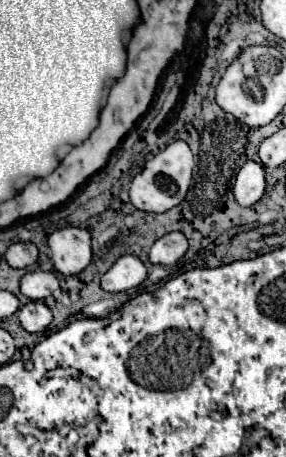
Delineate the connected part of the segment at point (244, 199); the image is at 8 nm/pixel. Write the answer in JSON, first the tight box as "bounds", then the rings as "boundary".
{"bounds":[233,161,265,207],"boundary":[[[247,161],[235,177],[233,193],[239,205],[249,207],[261,199],[265,191],[265,171],[259,163]]]}

